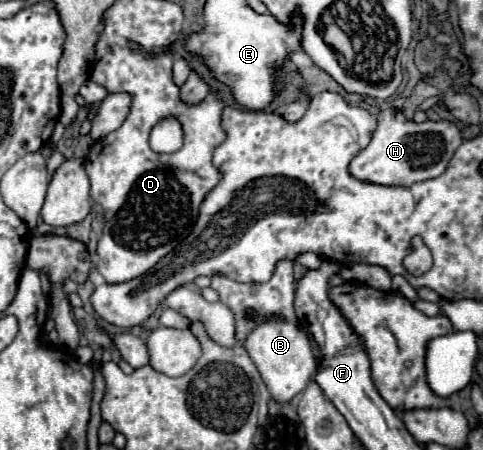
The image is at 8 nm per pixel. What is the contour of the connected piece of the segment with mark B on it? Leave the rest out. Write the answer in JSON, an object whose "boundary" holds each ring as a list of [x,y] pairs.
{"boundary":[[[269,317],[263,325],[255,327],[249,337],[245,339],[245,349],[253,359],[255,367],[261,373],[271,397],[277,403],[289,403],[295,395],[299,395],[307,383],[311,381],[313,373],[317,371],[317,363],[307,339],[305,329],[299,323],[279,321],[279,317]]]}

